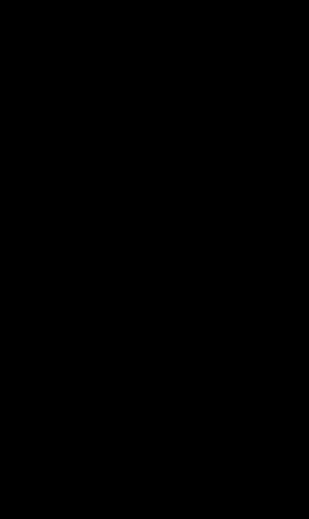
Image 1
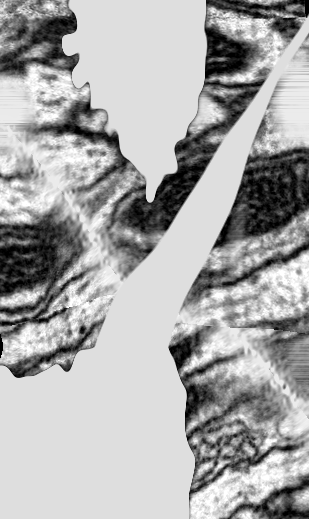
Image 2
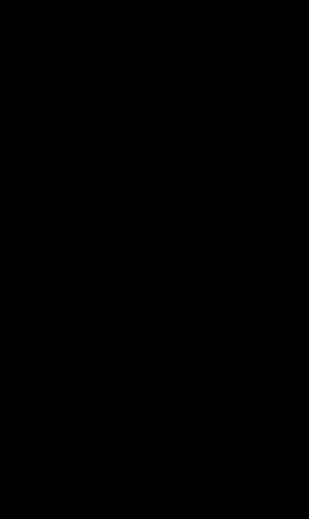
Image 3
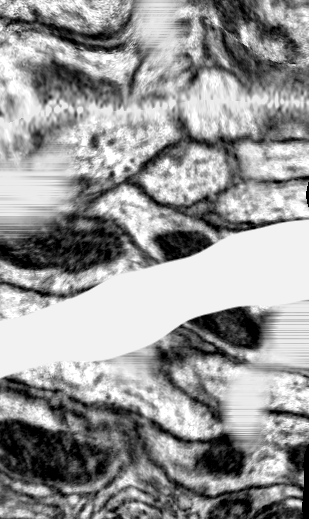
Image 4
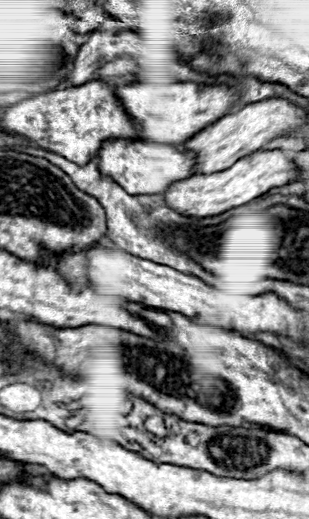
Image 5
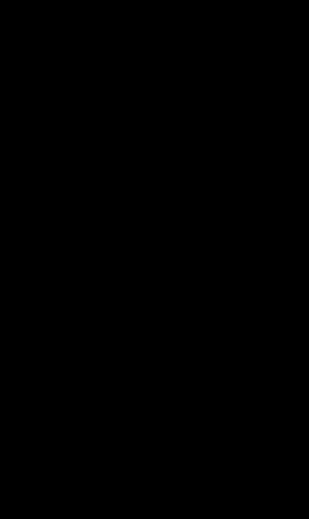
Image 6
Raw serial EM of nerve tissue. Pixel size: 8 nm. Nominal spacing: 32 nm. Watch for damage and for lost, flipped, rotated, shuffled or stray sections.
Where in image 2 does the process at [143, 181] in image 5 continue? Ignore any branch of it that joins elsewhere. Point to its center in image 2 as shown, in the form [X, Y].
[64, 158]

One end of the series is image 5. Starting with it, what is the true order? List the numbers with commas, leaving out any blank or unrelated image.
5, 2, 4

